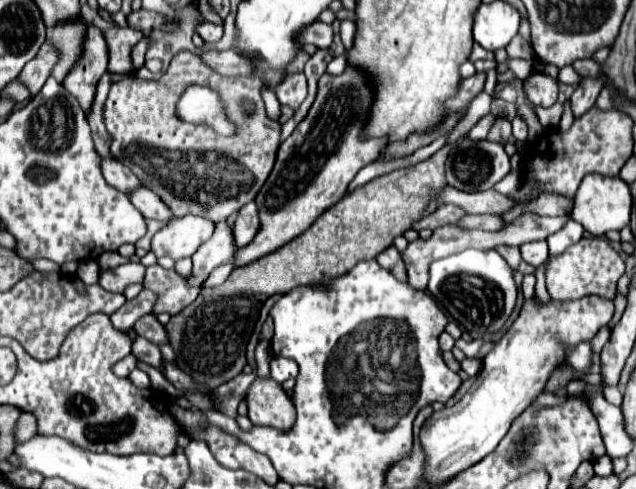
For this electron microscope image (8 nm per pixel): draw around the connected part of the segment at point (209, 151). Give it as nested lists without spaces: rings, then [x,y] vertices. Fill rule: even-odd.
[[[180,51],[160,79],[126,77],[112,83],[104,105],[104,125],[112,135],[110,153],[130,167],[144,187],[160,195],[174,217],[192,213],[210,221],[228,219],[254,201],[272,171],[280,145],[280,123],[266,117],[260,91],[260,77],[222,77],[210,71],[196,53]],[[190,83],[210,83],[222,91],[230,119],[242,127],[238,139],[222,139],[208,127],[194,127],[174,117],[178,95]],[[246,99],[254,103],[254,111],[242,107]]]

